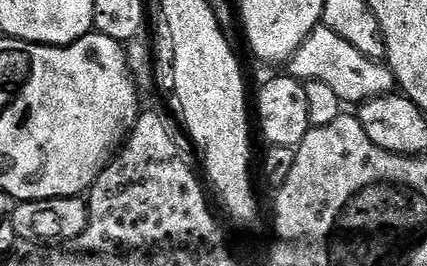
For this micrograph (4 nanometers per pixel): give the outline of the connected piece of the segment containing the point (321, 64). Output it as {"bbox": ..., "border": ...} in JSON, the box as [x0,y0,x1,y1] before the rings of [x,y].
{"bbox":[286,25,397,105],"border":[[[323,25],[315,27],[310,37],[302,41],[300,48],[288,60],[286,71],[293,79],[310,83],[322,81],[322,85],[330,85],[330,89],[338,93],[341,104],[344,105],[359,105],[367,99],[391,95],[397,90],[396,78],[387,62],[358,53],[358,49],[350,45],[350,41],[342,41],[342,37],[334,33],[334,29]]]}

